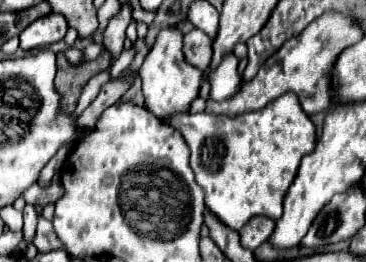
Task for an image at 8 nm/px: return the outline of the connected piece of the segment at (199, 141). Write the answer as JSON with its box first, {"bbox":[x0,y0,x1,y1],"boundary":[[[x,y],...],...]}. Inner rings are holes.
{"bbox":[165,92,317,230],"boundary":[[[285,92],[261,110],[245,112],[241,116],[215,116],[215,114],[189,114],[175,112],[165,122],[175,126],[185,138],[191,150],[191,168],[195,172],[197,184],[205,190],[205,206],[229,228],[239,230],[251,216],[263,214],[277,220],[283,212],[283,196],[293,182],[299,162],[317,144],[317,130],[311,118],[301,112],[299,98],[293,92]]]}

